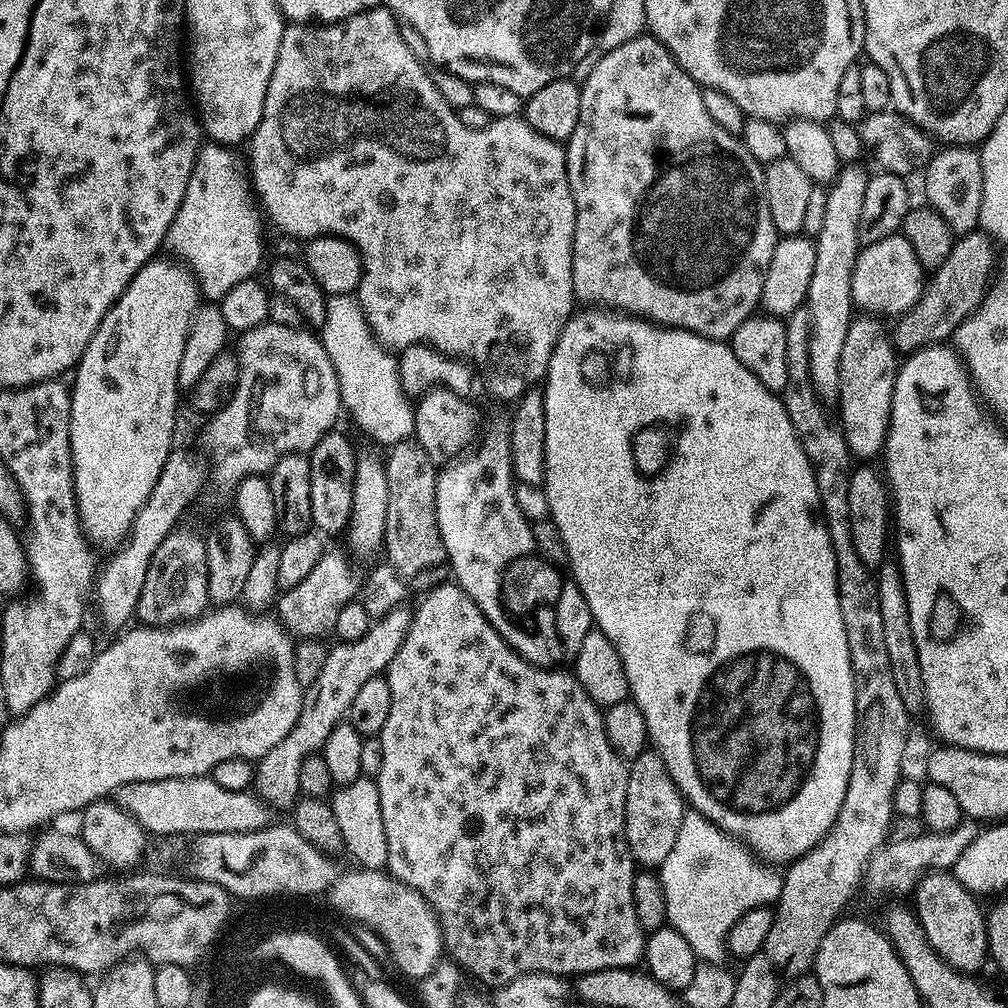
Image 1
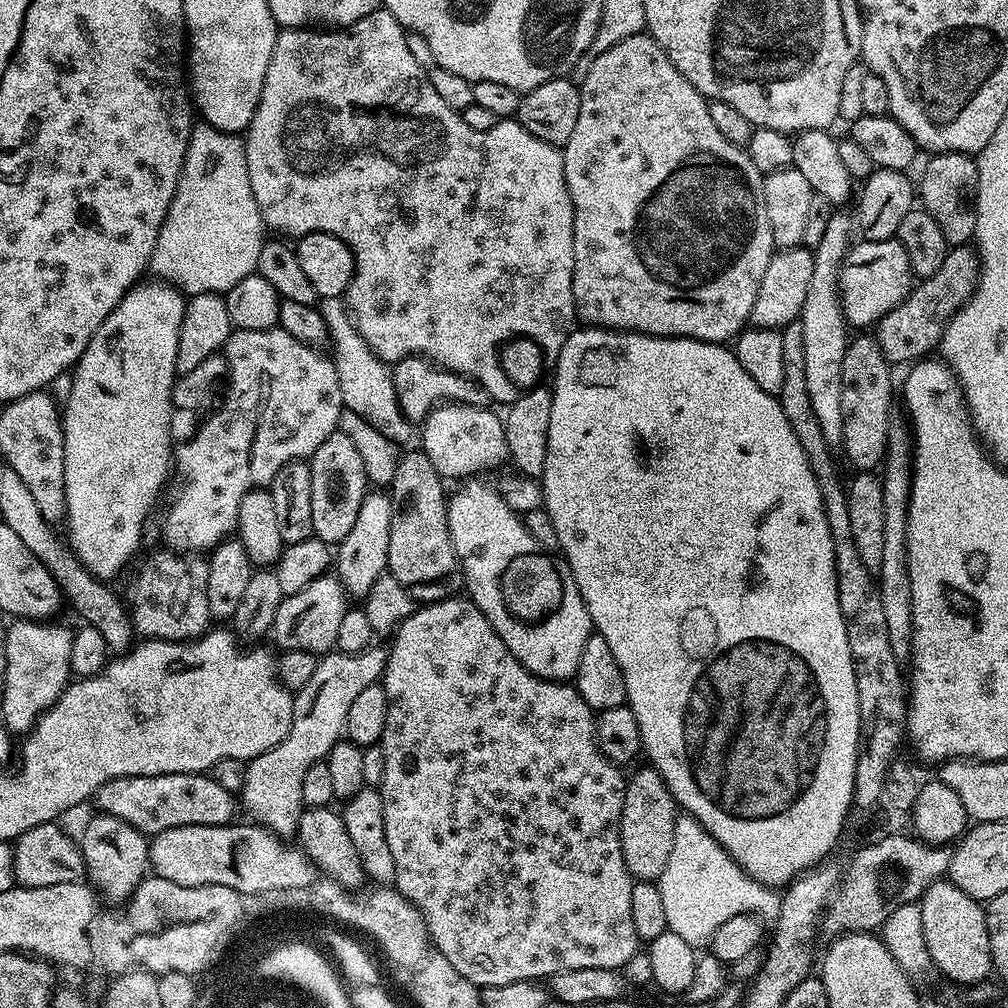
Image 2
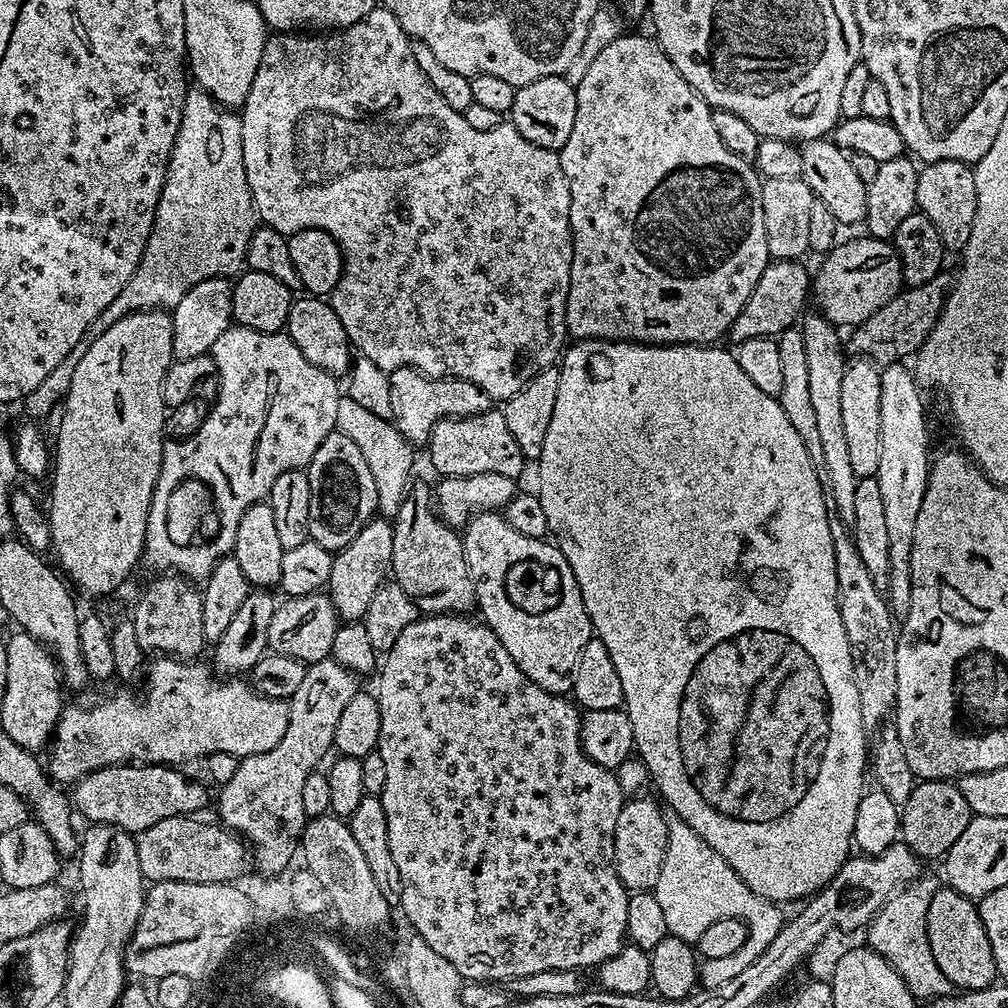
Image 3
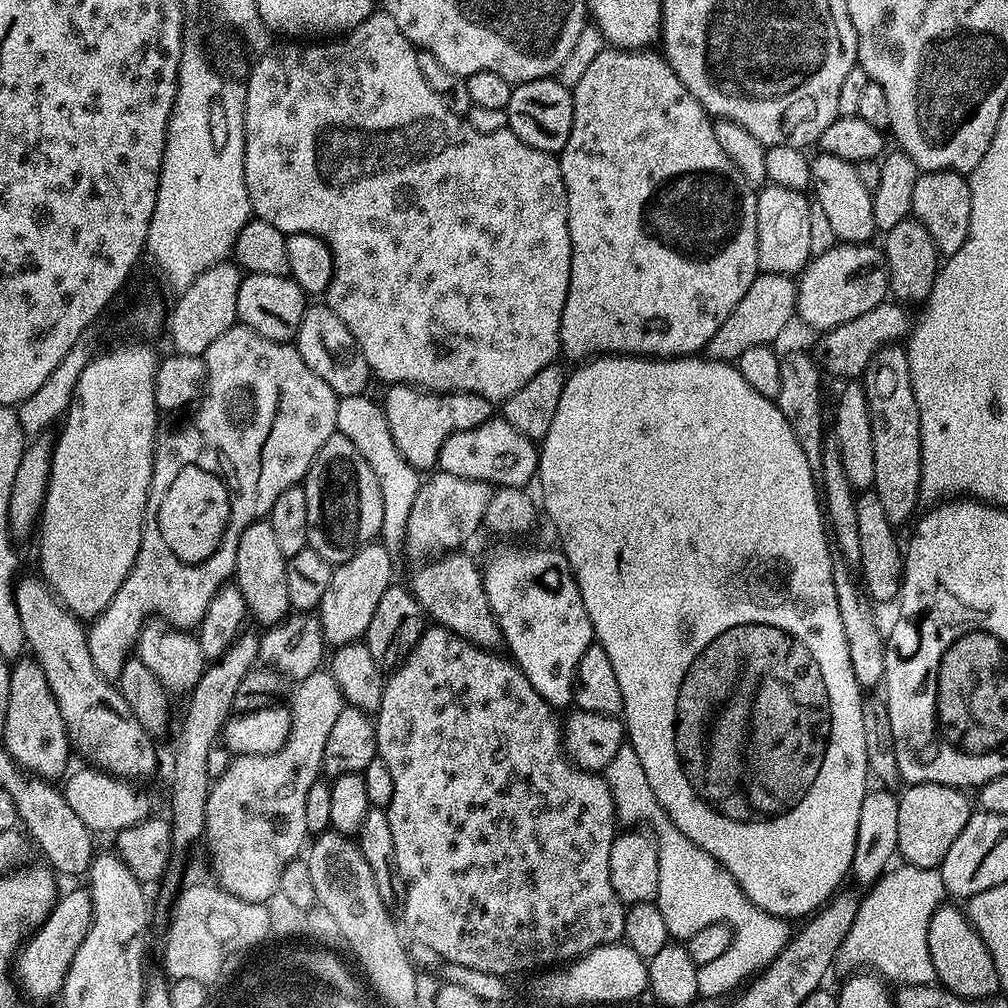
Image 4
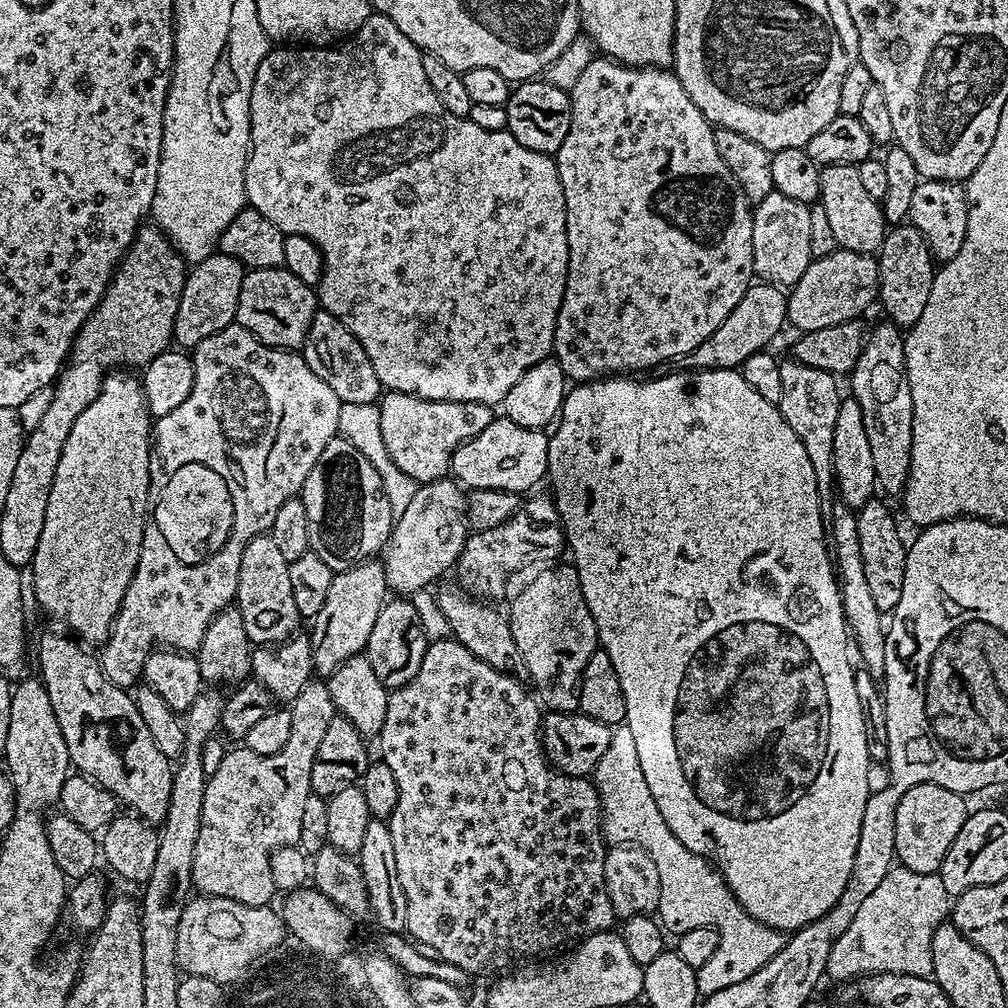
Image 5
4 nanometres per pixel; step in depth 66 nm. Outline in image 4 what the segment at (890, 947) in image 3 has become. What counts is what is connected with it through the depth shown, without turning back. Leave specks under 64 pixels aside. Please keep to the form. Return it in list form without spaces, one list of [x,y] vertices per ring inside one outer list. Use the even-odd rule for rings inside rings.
[[[905,864],[897,866],[899,867],[893,867],[884,873],[875,884],[871,885],[867,891],[869,893],[863,895],[852,928],[844,936],[839,950],[836,951],[832,968],[841,975],[840,977],[847,977],[859,970],[871,970],[882,975],[889,983],[901,987],[933,984],[937,981],[929,950],[929,924],[930,918],[947,899],[945,883],[942,882],[939,869]]]

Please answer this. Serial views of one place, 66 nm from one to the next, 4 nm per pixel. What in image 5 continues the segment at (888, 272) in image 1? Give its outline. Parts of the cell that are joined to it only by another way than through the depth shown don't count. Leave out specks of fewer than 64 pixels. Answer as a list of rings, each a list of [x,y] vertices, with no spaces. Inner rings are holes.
[[[842,248],[828,256],[815,257],[806,274],[787,293],[787,323],[801,333],[861,319],[863,312],[877,303],[879,290],[880,266],[875,255],[866,256]]]

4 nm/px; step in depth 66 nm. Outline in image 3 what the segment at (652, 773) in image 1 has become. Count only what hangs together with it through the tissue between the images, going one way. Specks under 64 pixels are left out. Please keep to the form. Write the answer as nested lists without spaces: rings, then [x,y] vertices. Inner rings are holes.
[[[636,794],[625,799],[618,814],[618,826],[614,826],[614,862],[622,886],[633,892],[651,892],[662,875],[662,862],[668,849],[669,817],[664,817],[665,809],[655,799]]]

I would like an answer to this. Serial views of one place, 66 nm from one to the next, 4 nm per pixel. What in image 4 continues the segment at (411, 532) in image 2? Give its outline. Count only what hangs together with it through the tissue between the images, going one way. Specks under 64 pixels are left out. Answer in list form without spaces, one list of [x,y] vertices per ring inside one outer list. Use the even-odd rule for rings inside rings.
[[[453,550],[447,554],[437,555],[435,558],[429,559],[416,573],[412,576],[412,584],[410,583],[410,591],[415,596],[421,609],[429,617],[433,616],[435,623],[441,628],[449,628],[454,634],[458,634],[462,638],[466,638],[472,644],[477,644],[479,648],[496,650],[501,647],[502,637],[500,627],[496,621],[496,615],[492,613],[490,602],[486,598],[486,590],[484,589],[484,577],[481,569],[476,568],[476,564],[468,556],[463,556],[463,551]]]

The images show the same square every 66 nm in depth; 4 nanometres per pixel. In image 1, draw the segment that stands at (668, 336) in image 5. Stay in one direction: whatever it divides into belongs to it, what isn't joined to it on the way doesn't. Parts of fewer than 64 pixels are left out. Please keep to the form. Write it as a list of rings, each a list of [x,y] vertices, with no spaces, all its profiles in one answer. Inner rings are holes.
[[[637,34],[630,42],[618,46],[618,50],[610,50],[610,54],[606,54],[602,58],[602,62],[598,62],[598,66],[594,66],[594,70],[590,70],[590,78],[586,78],[586,82],[580,85],[580,97],[582,98],[582,106],[578,110],[578,126],[574,126],[574,134],[566,141],[568,181],[572,187],[572,197],[576,207],[576,225],[574,226],[574,242],[572,243],[573,297],[579,303],[581,300],[581,305],[584,306],[603,306],[608,310],[615,310],[630,316],[638,316],[641,320],[650,320],[652,323],[666,328],[681,328],[687,332],[705,336],[707,340],[727,341],[734,334],[734,330],[738,330],[738,326],[742,326],[742,322],[746,322],[746,318],[753,315],[760,308],[762,282],[766,278],[766,270],[770,266],[770,258],[774,258],[774,250],[776,249],[778,233],[774,226],[774,218],[770,218],[770,206],[766,202],[764,168],[757,160],[750,158],[750,154],[746,150],[746,146],[740,136],[732,136],[726,130],[722,130],[722,126],[718,126],[718,122],[714,122],[714,118],[710,118],[710,113],[707,112],[706,105],[702,102],[700,85],[692,81],[690,74],[686,74],[686,70],[682,70],[682,66],[678,66],[678,62],[668,53],[666,46],[662,46],[662,42],[658,42],[655,36],[651,34]]]

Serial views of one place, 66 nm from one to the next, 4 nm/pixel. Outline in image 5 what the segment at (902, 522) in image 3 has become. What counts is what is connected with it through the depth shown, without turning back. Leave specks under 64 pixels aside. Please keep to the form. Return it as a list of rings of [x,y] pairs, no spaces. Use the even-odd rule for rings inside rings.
[[[891,322],[871,325],[864,337],[862,352],[850,373],[851,399],[862,406],[862,423],[870,441],[870,455],[874,457],[874,470],[879,491],[885,497],[899,497],[904,490],[910,470],[910,446],[914,410],[910,402],[908,375],[904,373],[904,336]],[[888,495],[888,496],[887,496]]]

